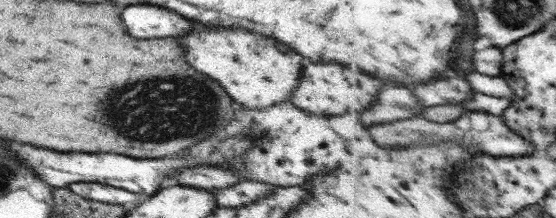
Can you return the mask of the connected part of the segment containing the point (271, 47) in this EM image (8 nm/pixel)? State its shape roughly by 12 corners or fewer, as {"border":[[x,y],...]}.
{"border":[[193,24],[179,46],[247,109],[289,100],[301,56]]}

